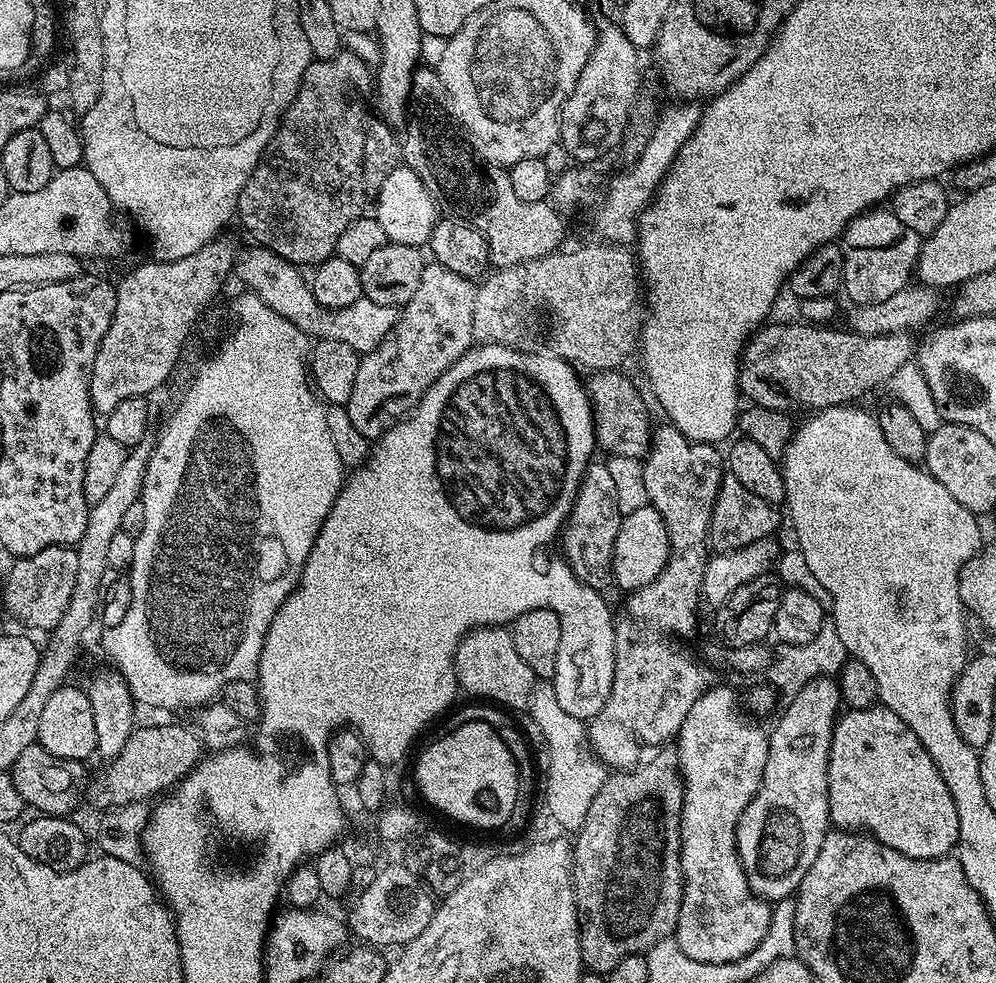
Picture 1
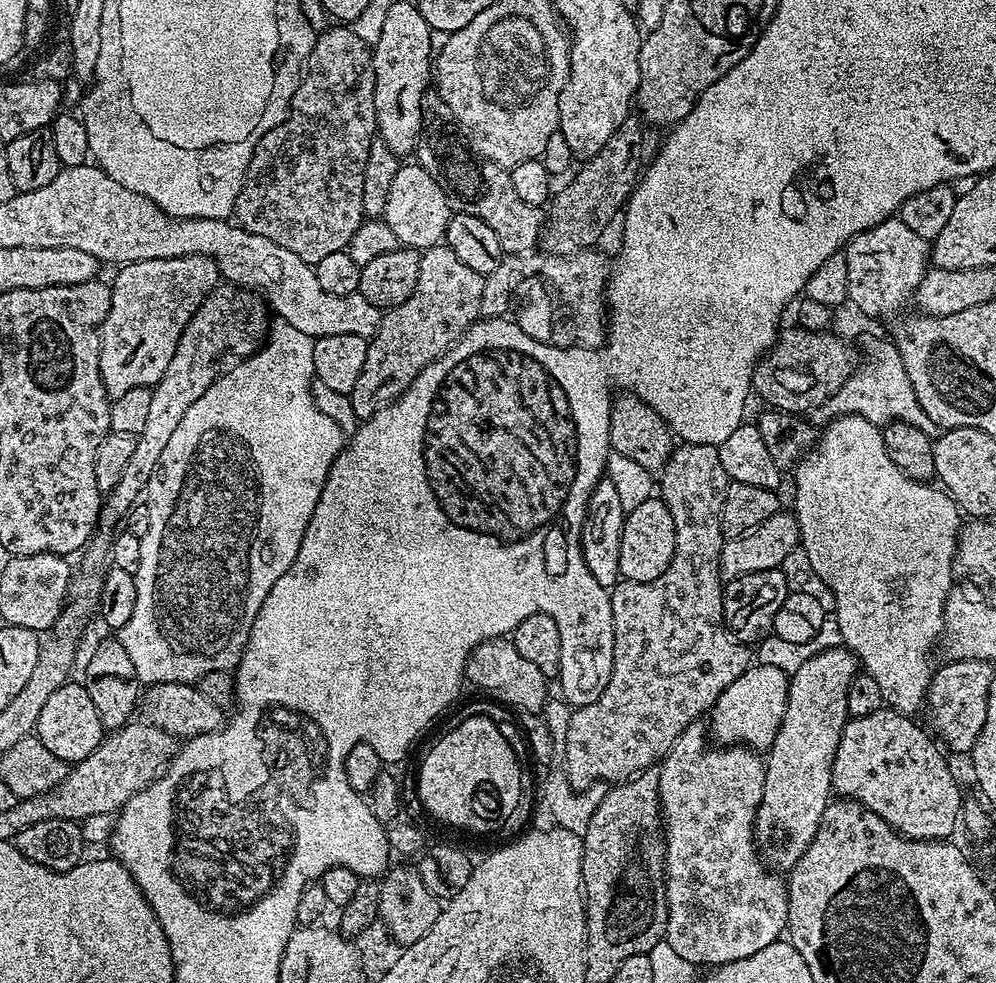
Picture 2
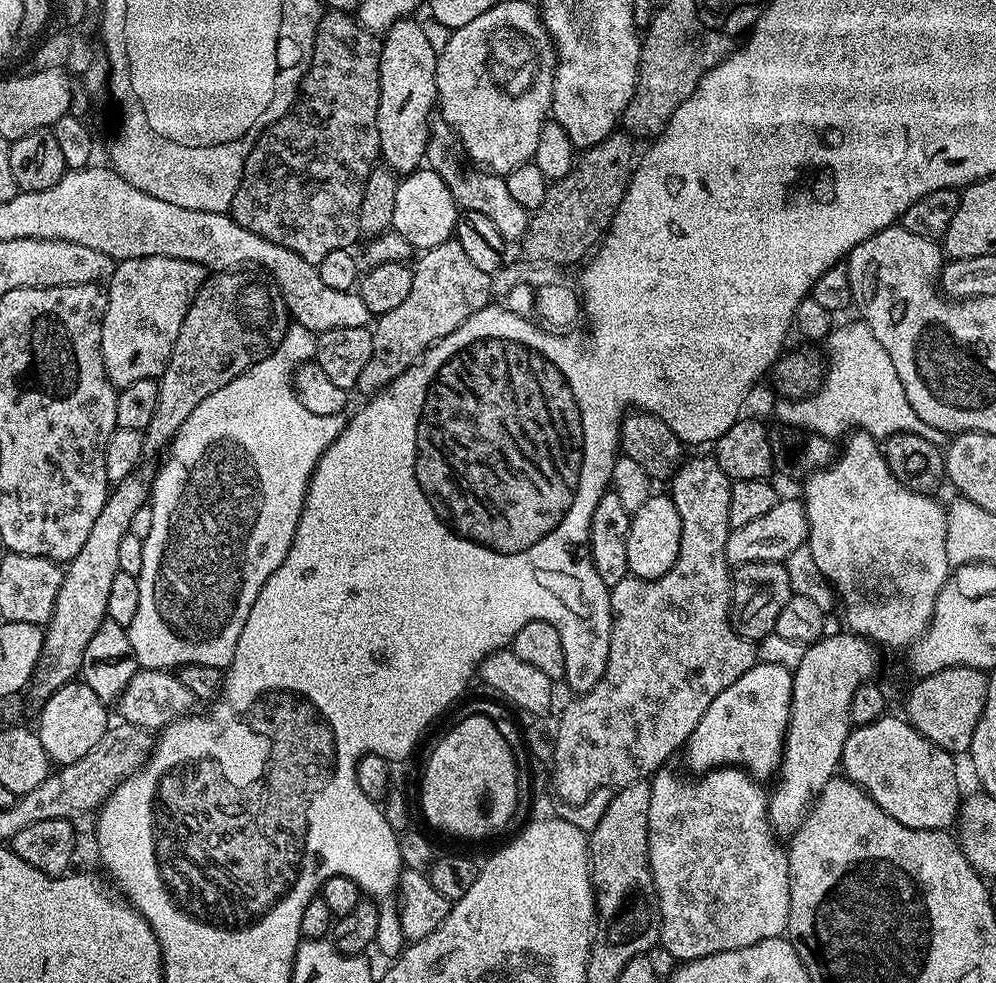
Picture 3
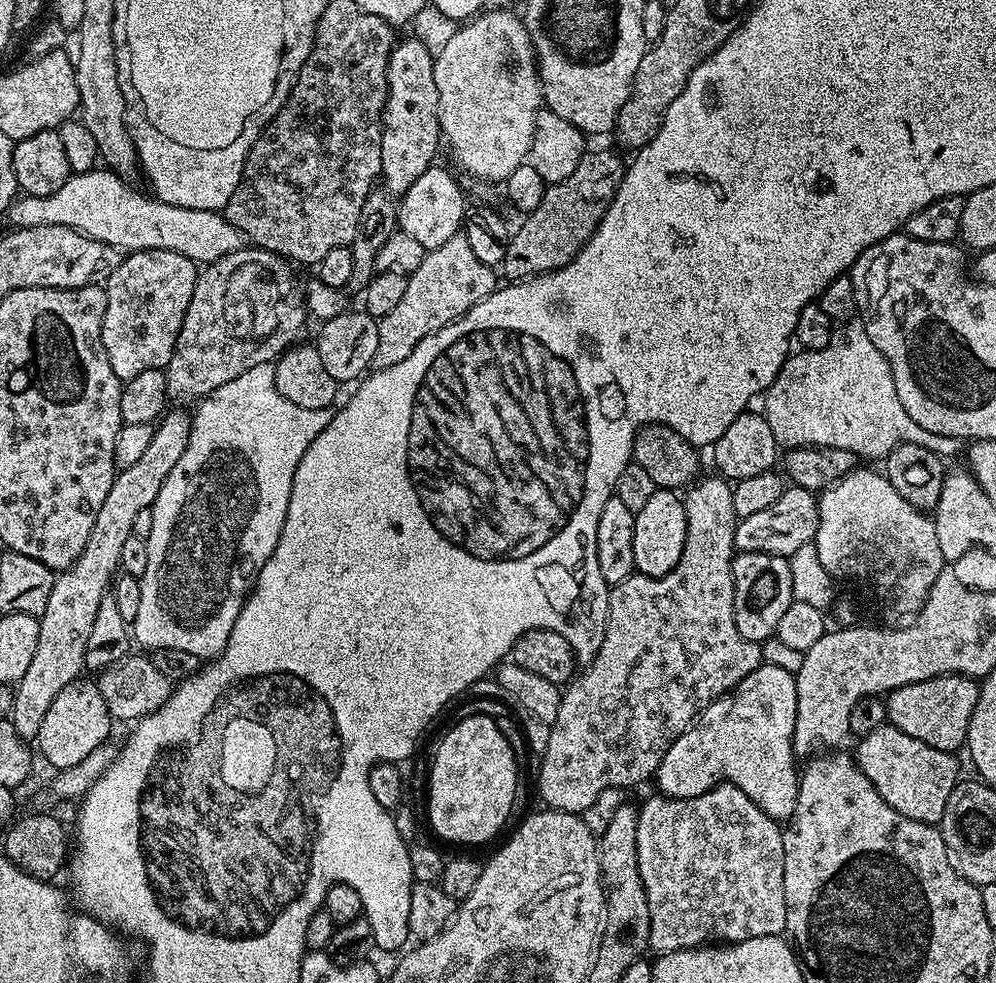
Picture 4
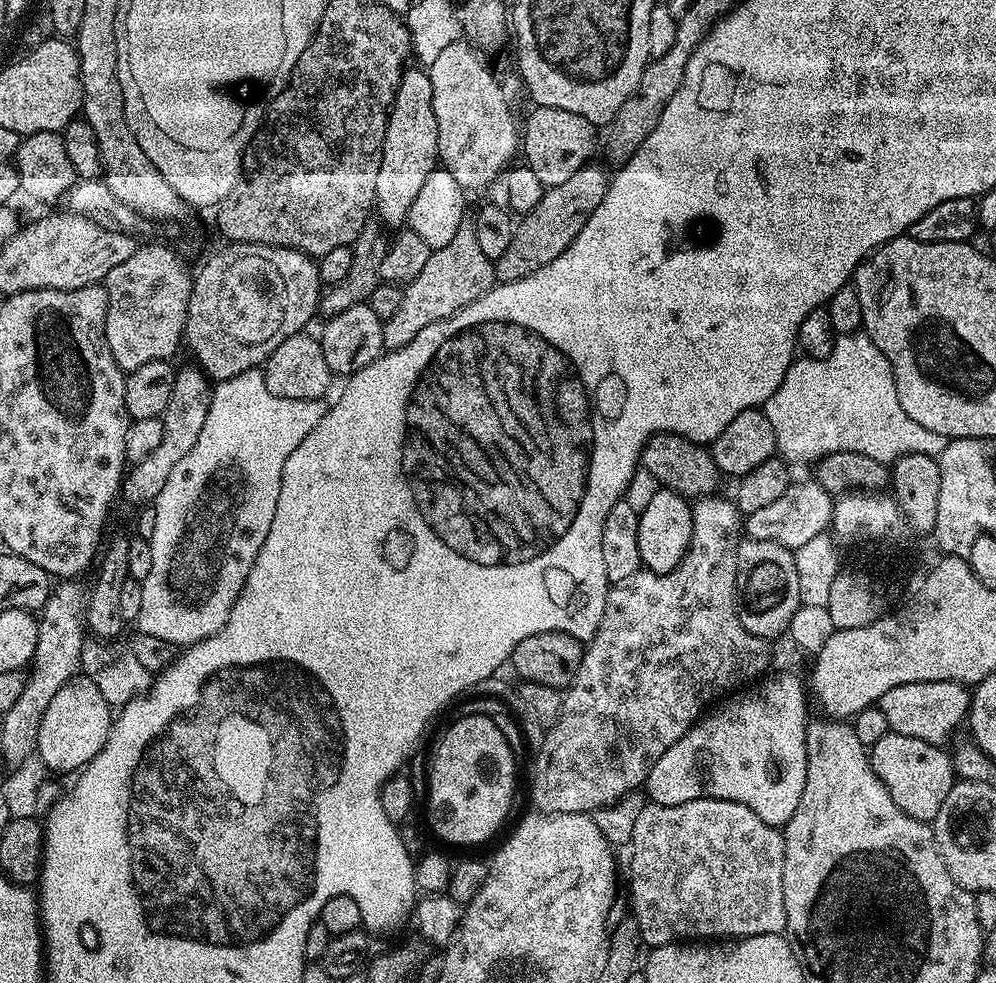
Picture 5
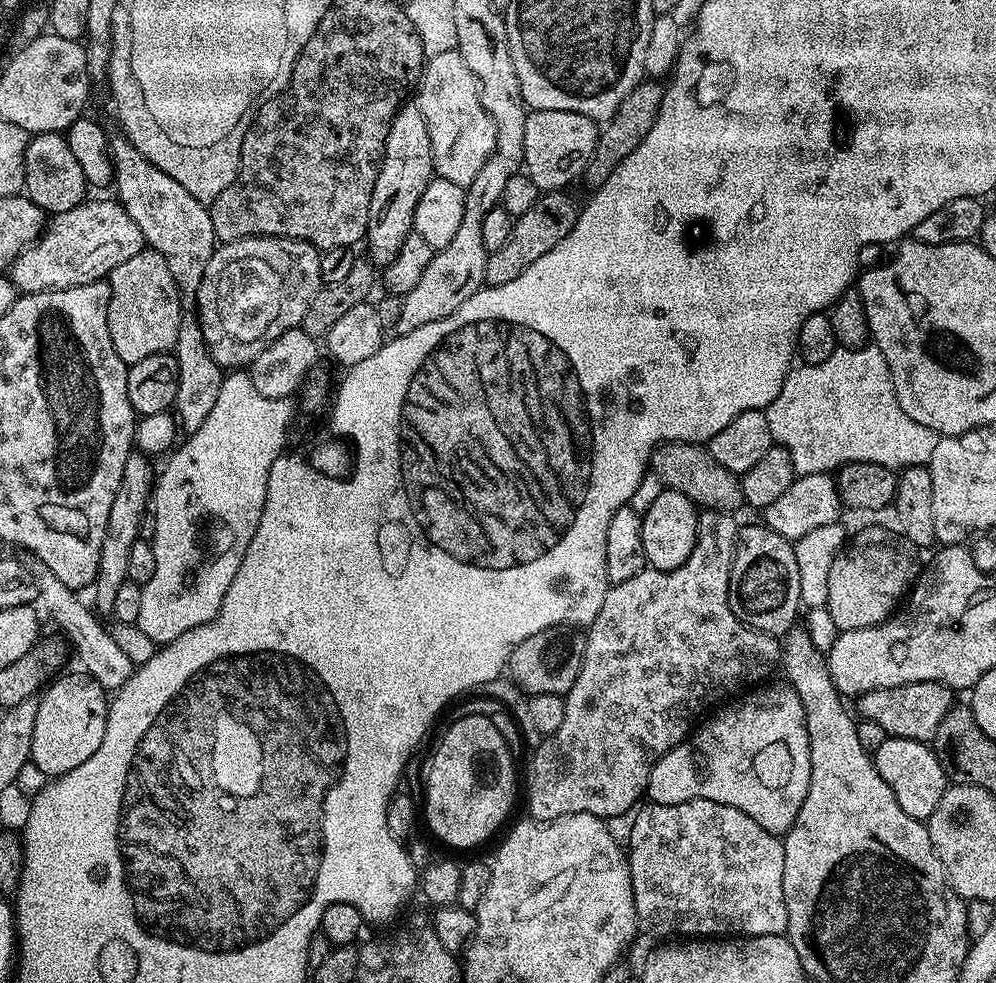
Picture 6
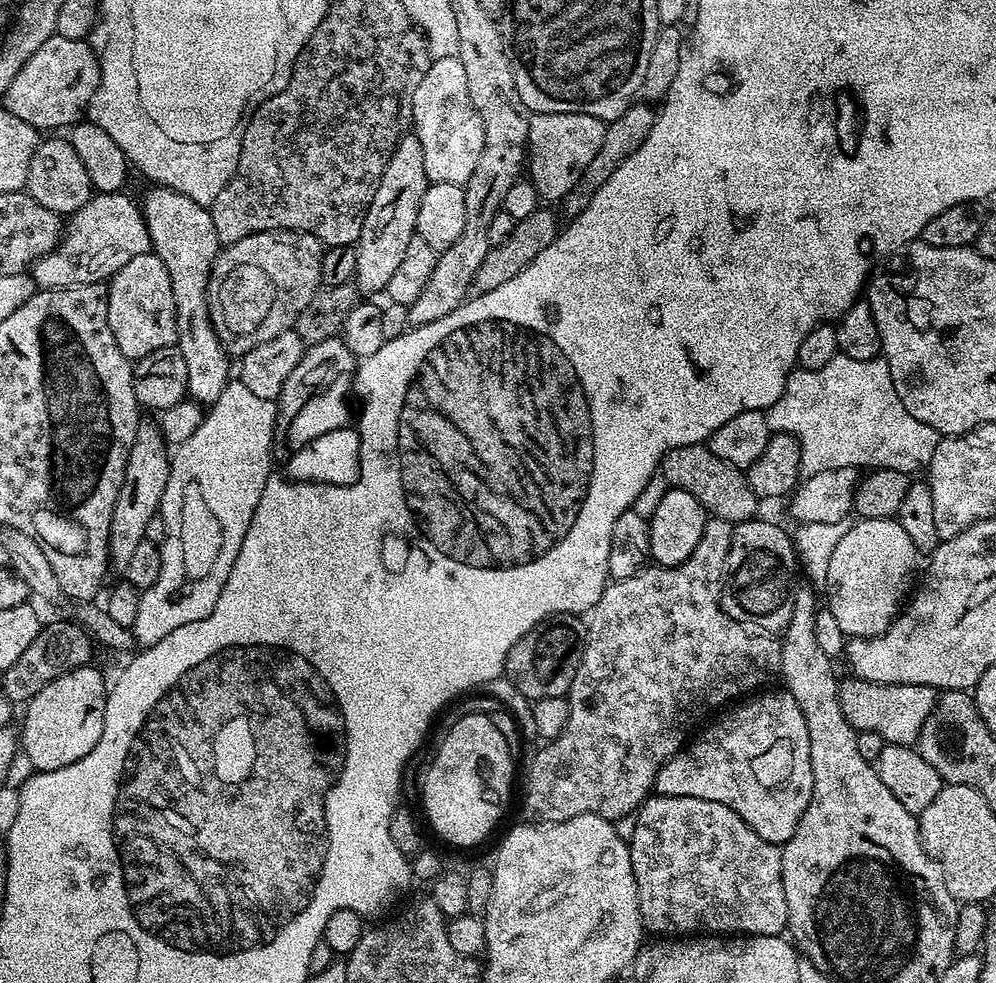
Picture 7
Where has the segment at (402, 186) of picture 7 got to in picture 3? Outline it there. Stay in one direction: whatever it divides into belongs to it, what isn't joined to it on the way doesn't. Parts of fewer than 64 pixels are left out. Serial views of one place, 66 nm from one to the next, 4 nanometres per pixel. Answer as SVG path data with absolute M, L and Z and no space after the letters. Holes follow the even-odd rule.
M405 18L388 27L380 46L380 93L378 94L378 138L383 163L397 174L417 171L425 163L428 154L430 117L438 104L436 94L436 57L434 46L426 38L426 30L416 18Z

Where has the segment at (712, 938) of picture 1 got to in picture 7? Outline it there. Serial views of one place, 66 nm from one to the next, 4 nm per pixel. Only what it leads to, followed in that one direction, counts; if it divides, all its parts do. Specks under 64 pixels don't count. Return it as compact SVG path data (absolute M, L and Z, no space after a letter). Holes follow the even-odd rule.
M649 795L635 813L636 825L632 839L628 841L630 862L634 866L634 882L638 886L638 910L640 921L649 933L656 934L743 934L745 936L779 936L788 928L788 911L786 910L786 890L782 890L782 854L775 844L766 842L766 838L758 838L730 806L722 806L722 802L710 802L706 798L690 798L689 796Z

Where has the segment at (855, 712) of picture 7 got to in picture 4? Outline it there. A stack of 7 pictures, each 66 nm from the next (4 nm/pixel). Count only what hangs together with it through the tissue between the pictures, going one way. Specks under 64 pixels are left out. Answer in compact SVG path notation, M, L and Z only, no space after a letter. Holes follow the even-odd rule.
M935 676L929 680L907 684L887 693L887 723L902 730L902 734L910 734L910 738L918 738L918 742L926 742L926 746L934 746L934 750L955 753L956 748L965 747L970 718L974 714L974 706L978 706L979 693L980 684L971 676Z

